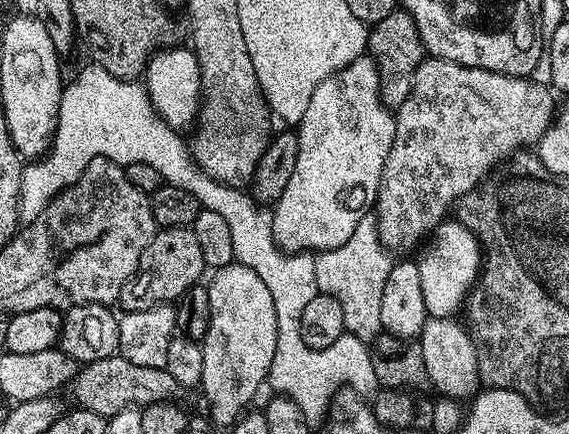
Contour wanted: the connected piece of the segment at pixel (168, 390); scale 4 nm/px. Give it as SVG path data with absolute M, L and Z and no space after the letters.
M121 356L87 362L75 373L72 383L74 398L83 410L91 410L101 418L111 418L116 412L133 410L177 399L180 388L164 368L140 368Z

